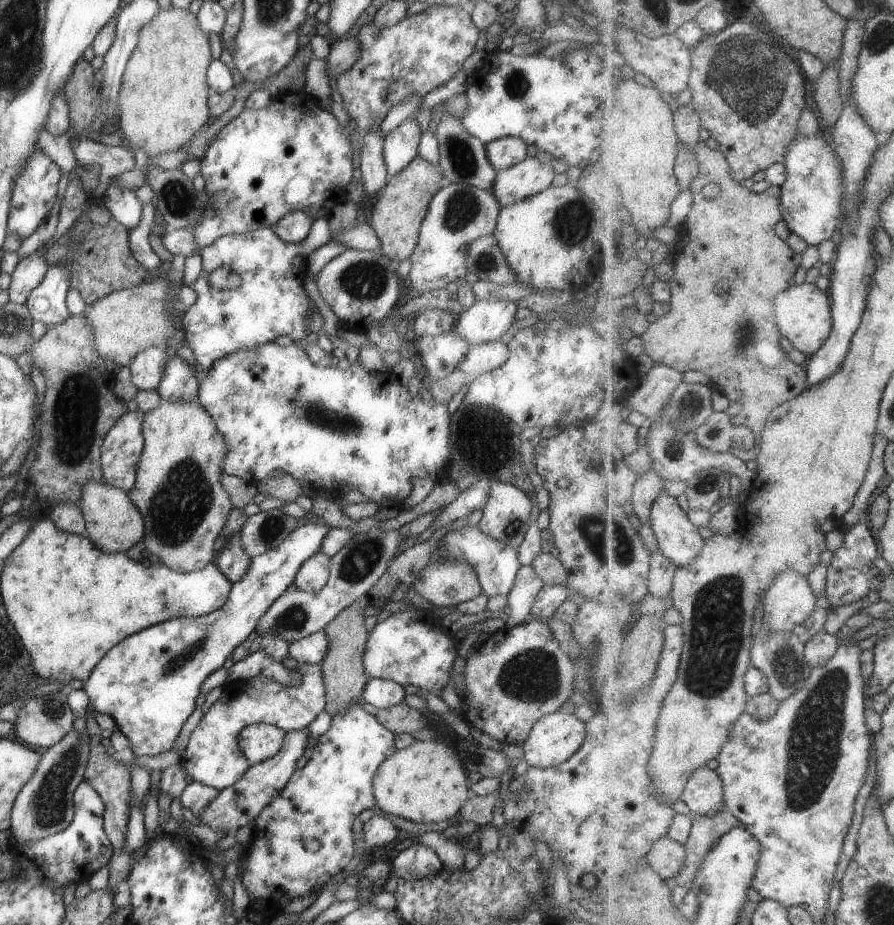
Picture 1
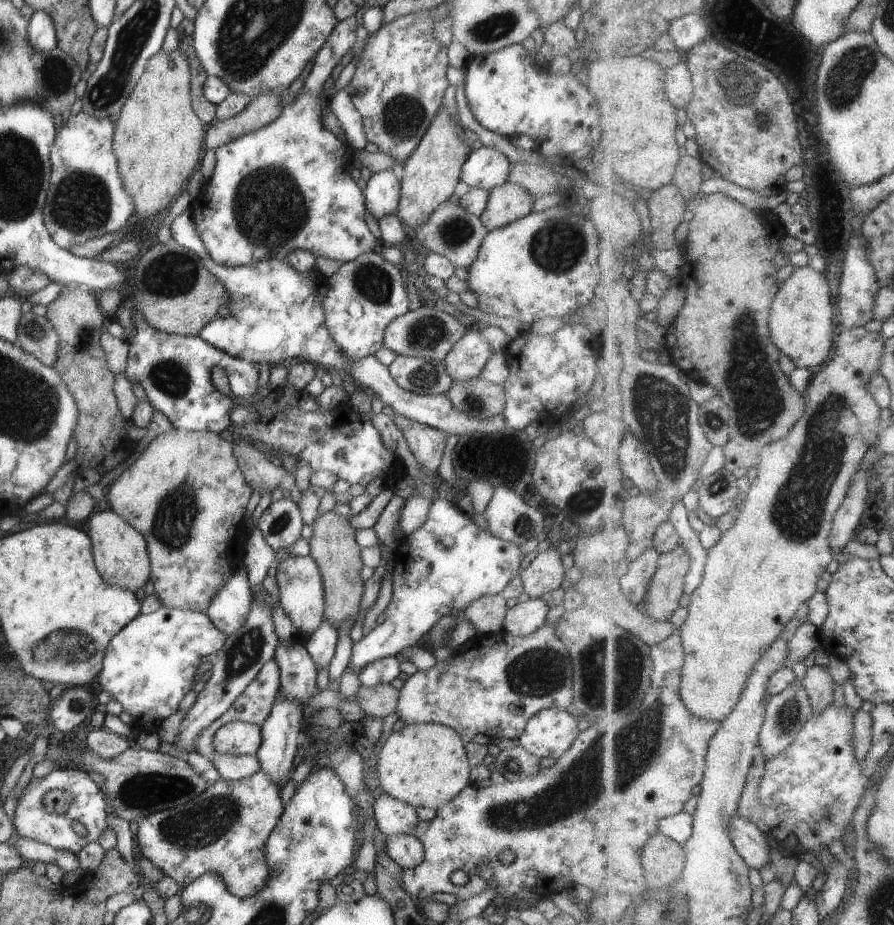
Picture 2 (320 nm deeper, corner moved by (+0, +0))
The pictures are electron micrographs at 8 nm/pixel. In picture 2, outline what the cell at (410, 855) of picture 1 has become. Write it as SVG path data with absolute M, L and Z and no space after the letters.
M412 834L387 835L385 836L384 847L386 855L402 869L417 866L424 857L421 842Z

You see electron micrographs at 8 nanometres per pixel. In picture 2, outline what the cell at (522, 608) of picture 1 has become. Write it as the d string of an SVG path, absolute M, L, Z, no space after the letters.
M549 546L547 550L537 553L517 578L521 581L522 592L531 599L537 599L559 587L563 572L565 569L561 567L556 547Z

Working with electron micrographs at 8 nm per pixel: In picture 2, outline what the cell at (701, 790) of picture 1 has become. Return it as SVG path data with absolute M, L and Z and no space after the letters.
M738 816L732 821L731 838L737 852L746 860L749 867L761 870L772 866L764 832L761 832L754 822Z

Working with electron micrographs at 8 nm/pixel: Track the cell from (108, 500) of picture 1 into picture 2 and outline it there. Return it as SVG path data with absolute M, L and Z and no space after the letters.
M109 507L103 512L92 513L87 519L89 551L101 578L107 584L135 593L150 579L150 560L146 542L138 530L130 527Z

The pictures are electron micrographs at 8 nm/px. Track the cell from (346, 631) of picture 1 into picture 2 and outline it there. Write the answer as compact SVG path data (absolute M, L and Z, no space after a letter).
M333 509L318 514L312 525L312 535L308 545L308 555L316 562L322 578L324 590L323 621L336 628L347 618L355 618L359 611L359 601L364 589L364 581L360 577L363 566L360 559L360 546L354 537L354 529L347 519L338 515Z

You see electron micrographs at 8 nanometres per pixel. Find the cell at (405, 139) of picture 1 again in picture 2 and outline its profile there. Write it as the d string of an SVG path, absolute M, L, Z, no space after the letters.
M391 168L371 175L366 181L366 186L363 188L364 205L367 212L372 214L373 218L377 221L385 215L395 215L400 195L400 179L399 171Z

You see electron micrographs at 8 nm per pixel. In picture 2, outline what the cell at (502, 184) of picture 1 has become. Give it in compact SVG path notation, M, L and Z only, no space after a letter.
M503 183L488 190L483 212L479 220L489 231L501 228L530 213L535 196L513 183Z

